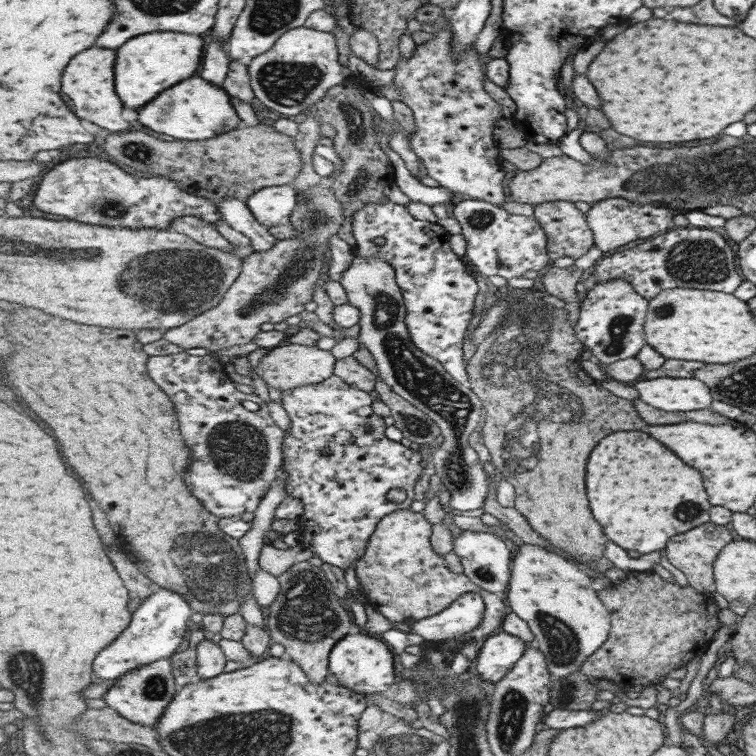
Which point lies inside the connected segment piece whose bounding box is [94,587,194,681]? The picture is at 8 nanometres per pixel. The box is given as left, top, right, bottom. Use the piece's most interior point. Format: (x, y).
(160, 623)

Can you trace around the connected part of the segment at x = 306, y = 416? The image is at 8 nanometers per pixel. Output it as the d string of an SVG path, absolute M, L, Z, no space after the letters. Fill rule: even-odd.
M337 374L319 384L283 390L281 397L282 406L291 419L291 426L284 436L285 490L287 496L299 497L305 505L304 513L298 518L302 533L298 542L311 549L323 562L346 570L365 554L365 546L385 514L411 508L415 500L415 484L423 475L423 456L415 445L387 438L385 417L375 413L371 393L351 386ZM323 448L328 448L329 453L323 454ZM393 488L405 490L406 500L401 503L387 500L387 494Z

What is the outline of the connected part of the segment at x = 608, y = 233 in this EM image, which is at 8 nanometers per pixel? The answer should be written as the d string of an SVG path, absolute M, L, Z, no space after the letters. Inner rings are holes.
M609 198L605 201L597 202L591 205L591 208L586 213L589 226L592 227L594 238L596 239L596 247L603 253L610 250L621 248L629 242L641 240L641 238L651 238L659 232L679 228L675 225L675 215L671 212L669 206L653 203L635 203L627 198Z

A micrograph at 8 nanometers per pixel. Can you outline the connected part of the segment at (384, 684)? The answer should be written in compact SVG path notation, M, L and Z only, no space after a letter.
M362 630L352 631L332 650L330 658L331 680L357 693L385 692L399 678L395 671L393 651L383 639L373 638Z

